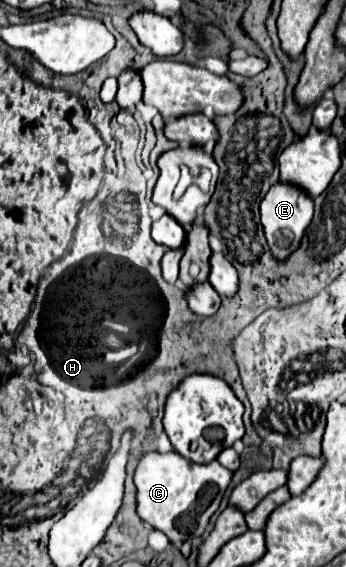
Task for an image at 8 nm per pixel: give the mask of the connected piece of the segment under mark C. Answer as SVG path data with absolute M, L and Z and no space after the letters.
M148 451L140 457L134 471L138 517L162 531L174 545L180 547L184 539L194 539L204 533L212 513L218 509L222 495L230 485L230 479L232 473L218 461L198 465L180 457L176 451Z

